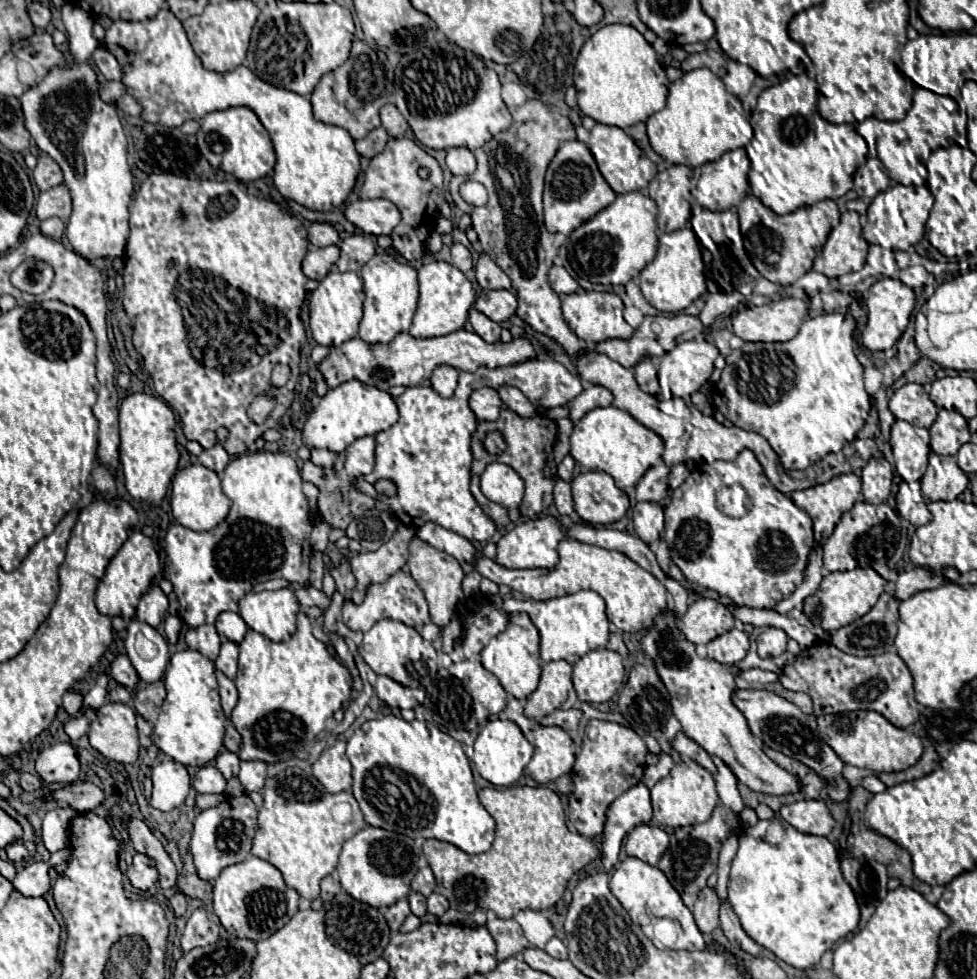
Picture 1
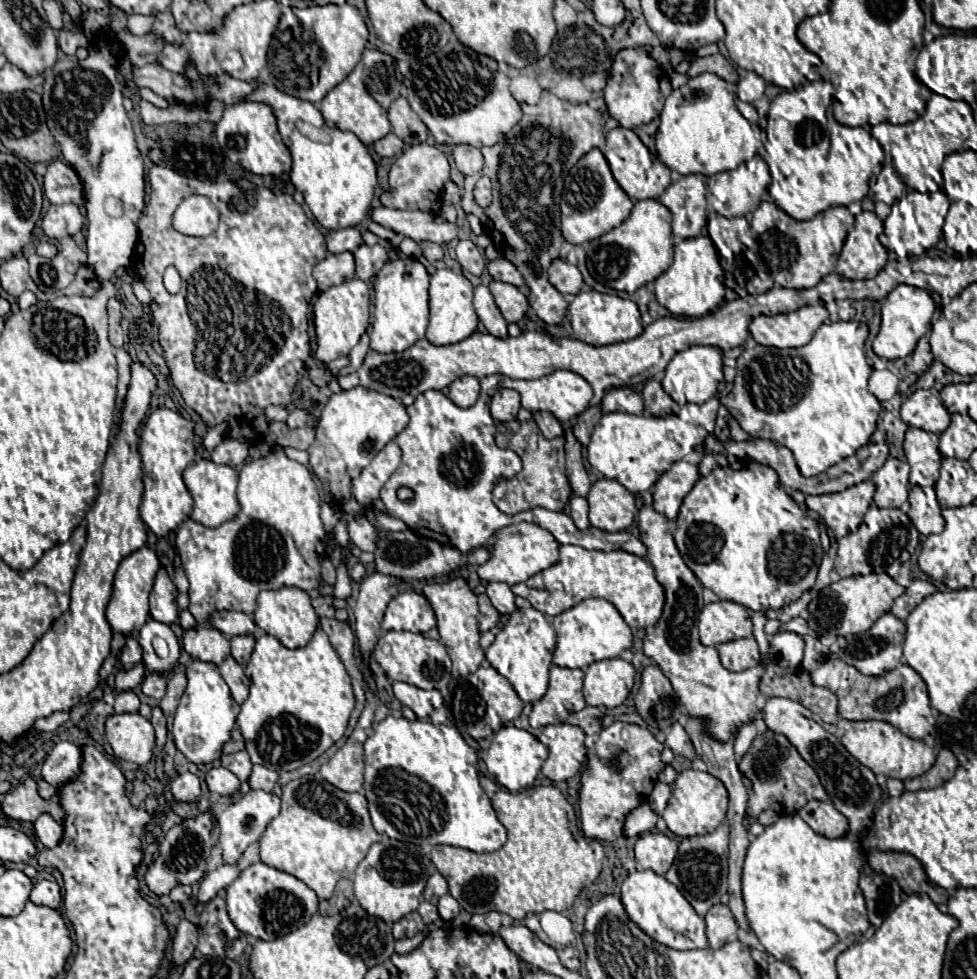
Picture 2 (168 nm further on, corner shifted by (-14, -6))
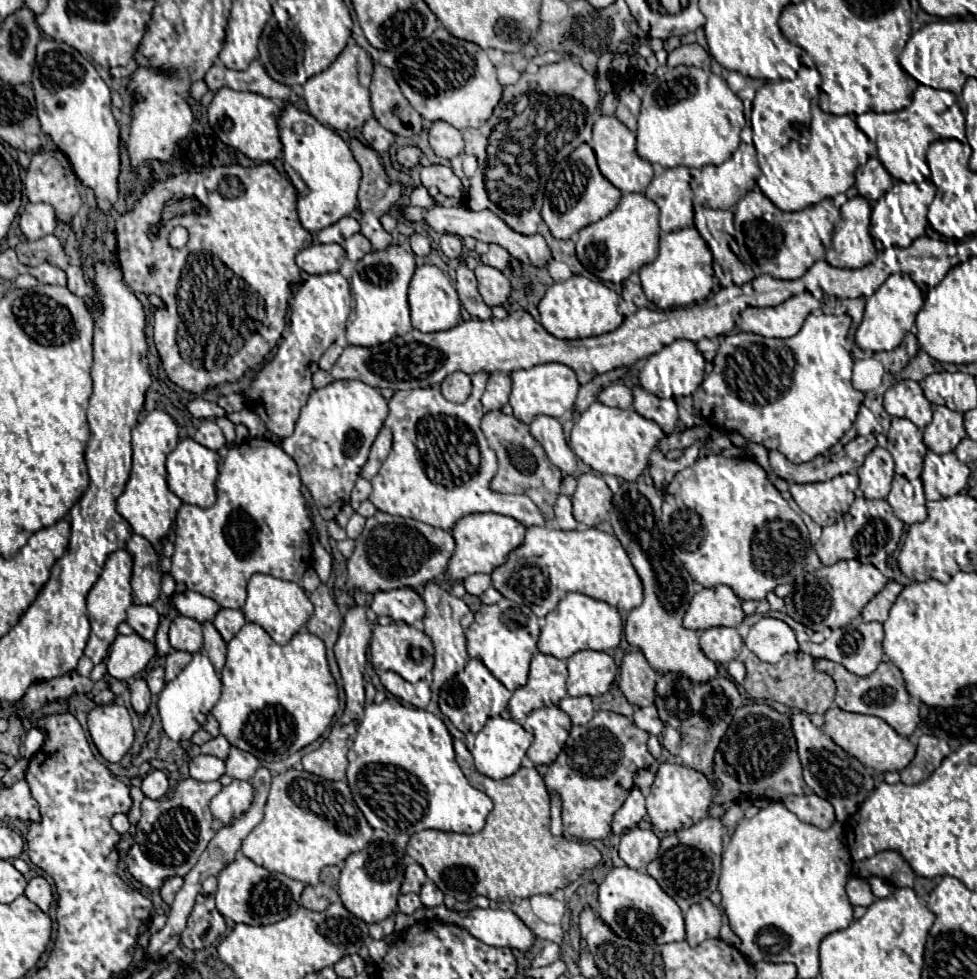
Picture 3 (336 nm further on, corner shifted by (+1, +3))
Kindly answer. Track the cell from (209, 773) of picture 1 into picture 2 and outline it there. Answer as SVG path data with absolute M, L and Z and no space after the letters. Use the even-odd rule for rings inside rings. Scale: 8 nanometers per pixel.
M223 766L211 768L205 776L205 782L207 782L211 792L221 794L221 796L231 796L233 792L239 790L239 778Z

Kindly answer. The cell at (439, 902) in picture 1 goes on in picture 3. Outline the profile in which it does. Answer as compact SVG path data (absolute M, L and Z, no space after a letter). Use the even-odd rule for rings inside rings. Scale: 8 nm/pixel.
M428 879L426 883L424 883L424 887L422 887L422 891L420 891L420 899L422 899L422 903L424 903L424 907L428 907L428 909L432 909L432 907L438 907L438 905L442 905L442 899L444 899L444 895L442 895L442 891Z

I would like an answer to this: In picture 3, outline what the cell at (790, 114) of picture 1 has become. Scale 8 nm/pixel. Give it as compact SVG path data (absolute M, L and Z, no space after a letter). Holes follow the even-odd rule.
M802 65L797 75L798 77L792 81L781 79L768 81L764 87L760 87L756 91L750 117L753 144L758 151L758 163L762 169L758 185L762 193L782 211L800 211L826 197L846 193L854 185L854 171L864 165L869 158L877 155L875 143L858 129L852 117L848 115L838 117L811 107L811 100L817 98L820 93L822 78L818 70ZM794 91L802 91L802 101L796 97ZM816 131L820 131L820 135L814 135Z

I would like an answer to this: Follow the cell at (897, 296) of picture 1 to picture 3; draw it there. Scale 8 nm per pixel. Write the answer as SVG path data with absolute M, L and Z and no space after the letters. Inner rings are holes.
M906 273L890 275L872 297L865 303L864 319L856 331L856 345L864 351L892 351L904 339L904 335L911 331L915 319L924 299L916 283Z

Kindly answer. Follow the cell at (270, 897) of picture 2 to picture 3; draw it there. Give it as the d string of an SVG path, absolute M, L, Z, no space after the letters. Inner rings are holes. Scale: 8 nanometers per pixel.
M240 857L228 863L218 875L218 891L216 891L216 907L218 911L232 919L234 923L246 925L270 925L278 923L296 913L300 907L300 895L304 885L294 881L282 873L272 873L248 857Z

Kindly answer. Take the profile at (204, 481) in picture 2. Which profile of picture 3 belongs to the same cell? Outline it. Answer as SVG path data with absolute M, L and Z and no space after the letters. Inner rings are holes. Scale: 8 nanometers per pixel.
M182 439L178 447L166 459L168 487L182 499L182 503L196 507L212 507L216 503L216 479L218 479L218 453L202 447L194 439Z

